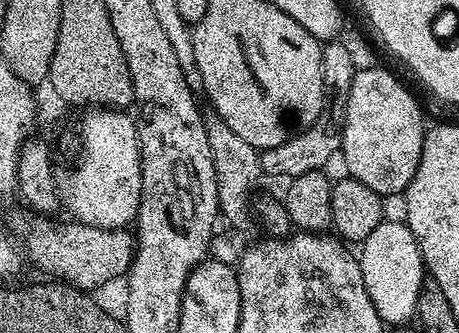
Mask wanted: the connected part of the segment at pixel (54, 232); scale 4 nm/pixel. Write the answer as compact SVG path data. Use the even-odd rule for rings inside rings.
M30 215L27 221L18 225L24 257L50 279L67 282L78 289L95 291L109 281L125 278L130 272L134 258L136 237L129 228L101 229L81 223L57 225L54 219L46 215ZM22 236L22 241L21 237Z

